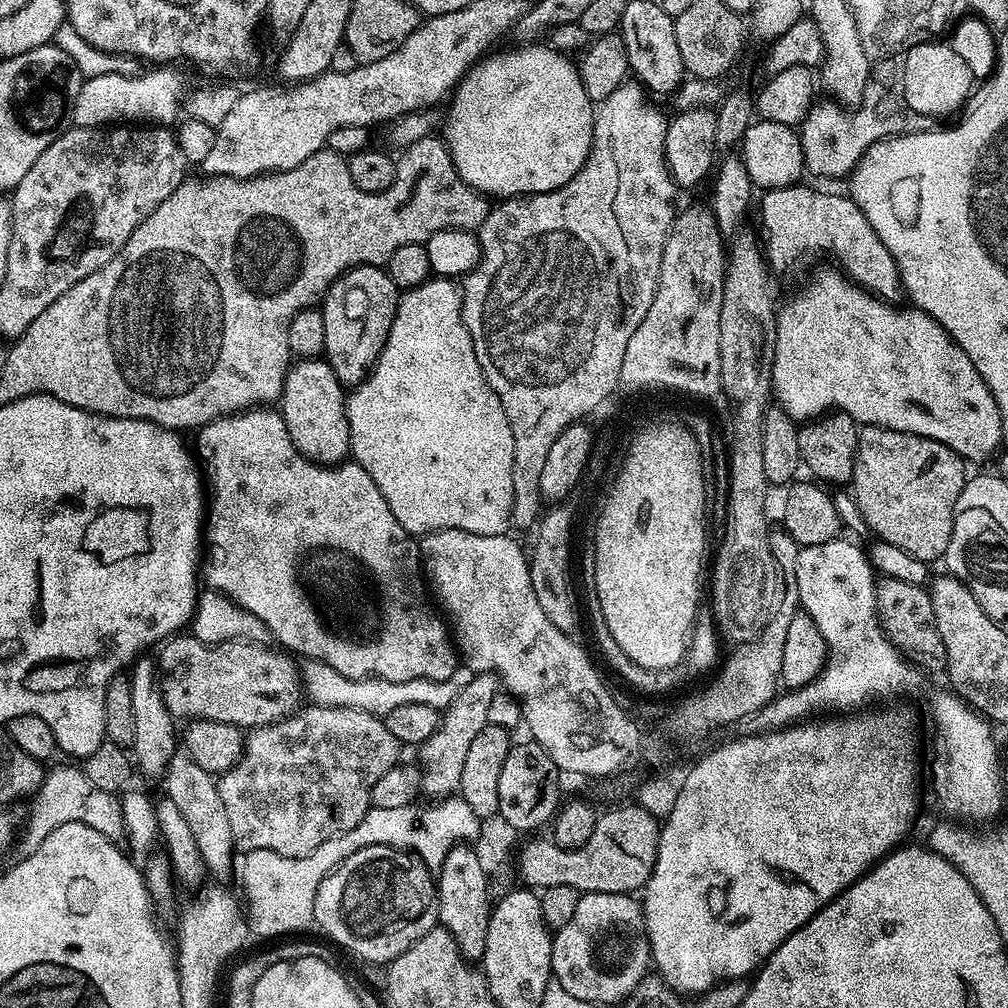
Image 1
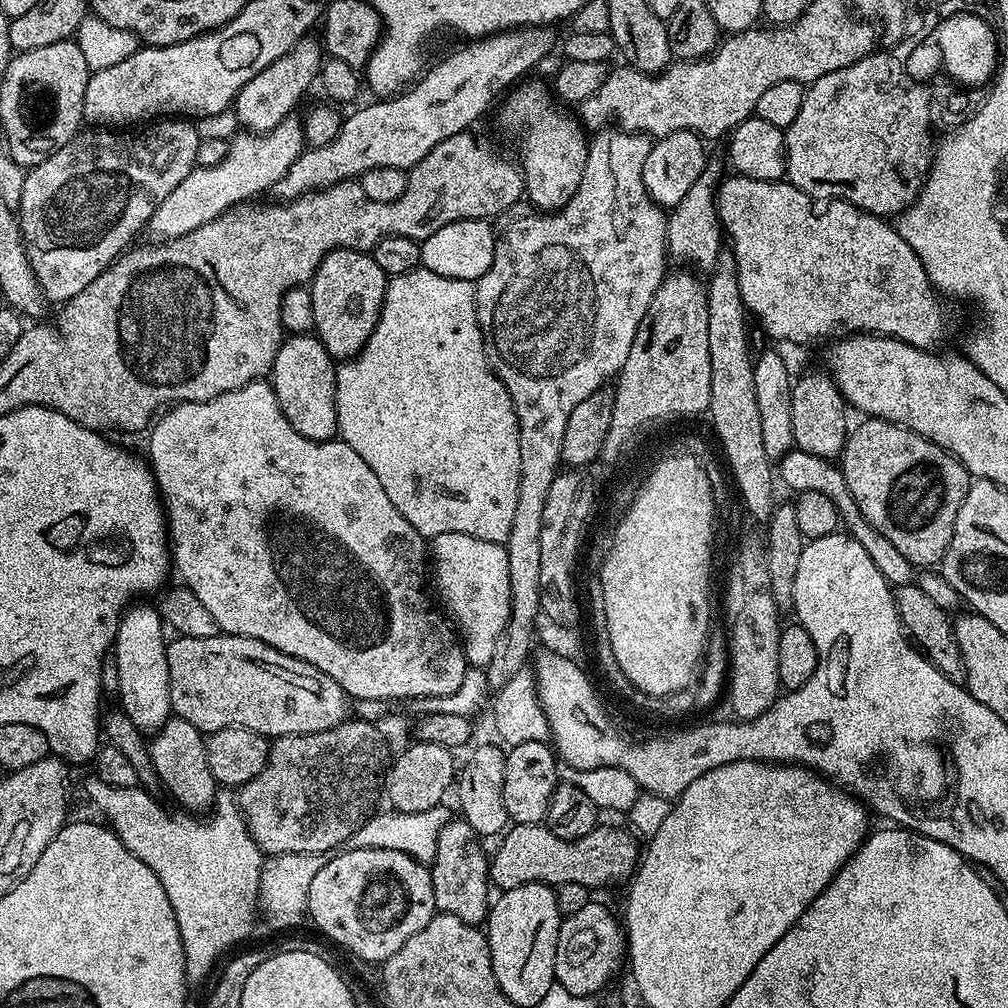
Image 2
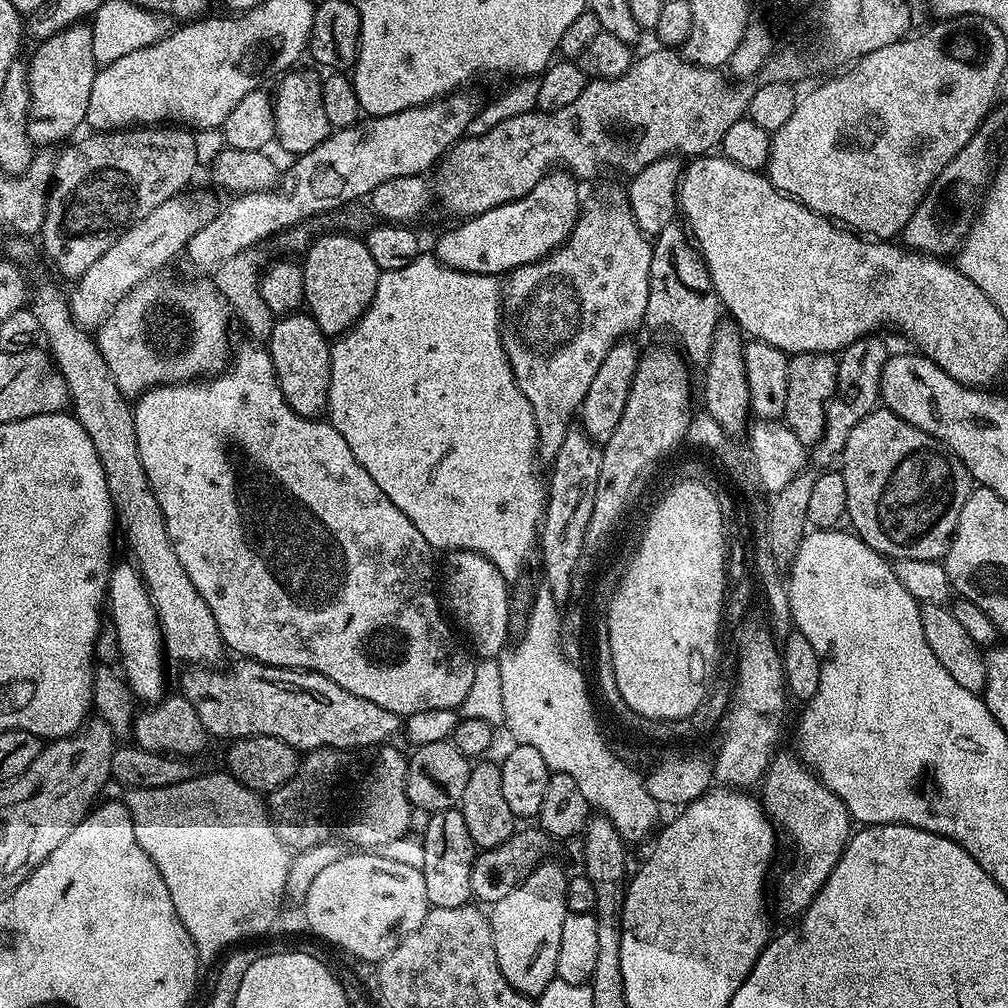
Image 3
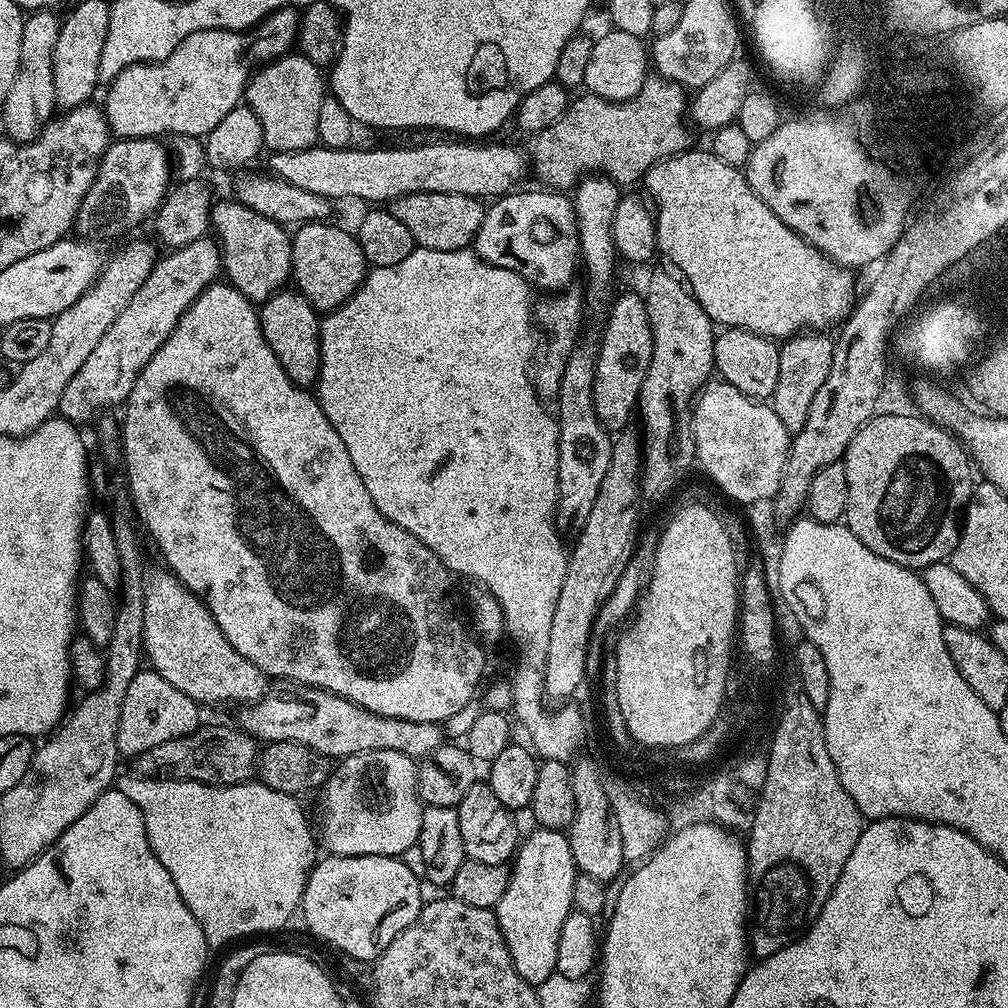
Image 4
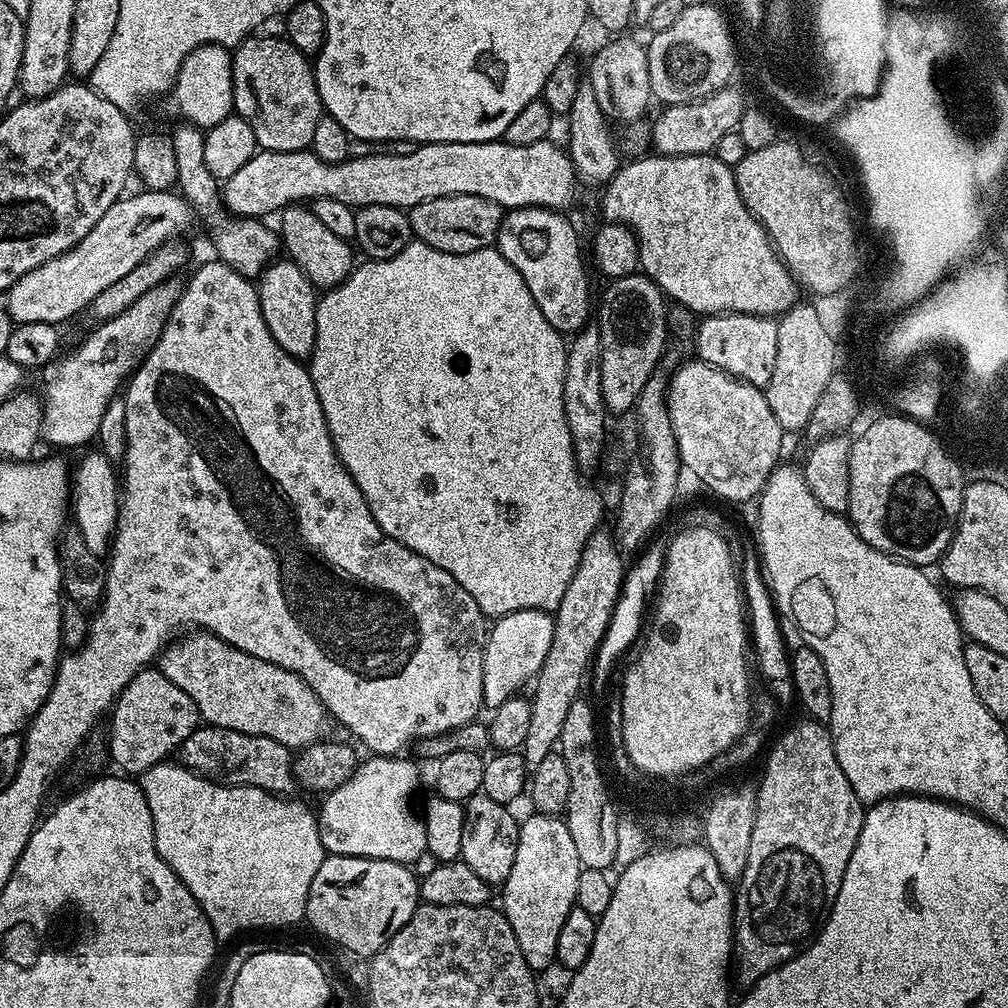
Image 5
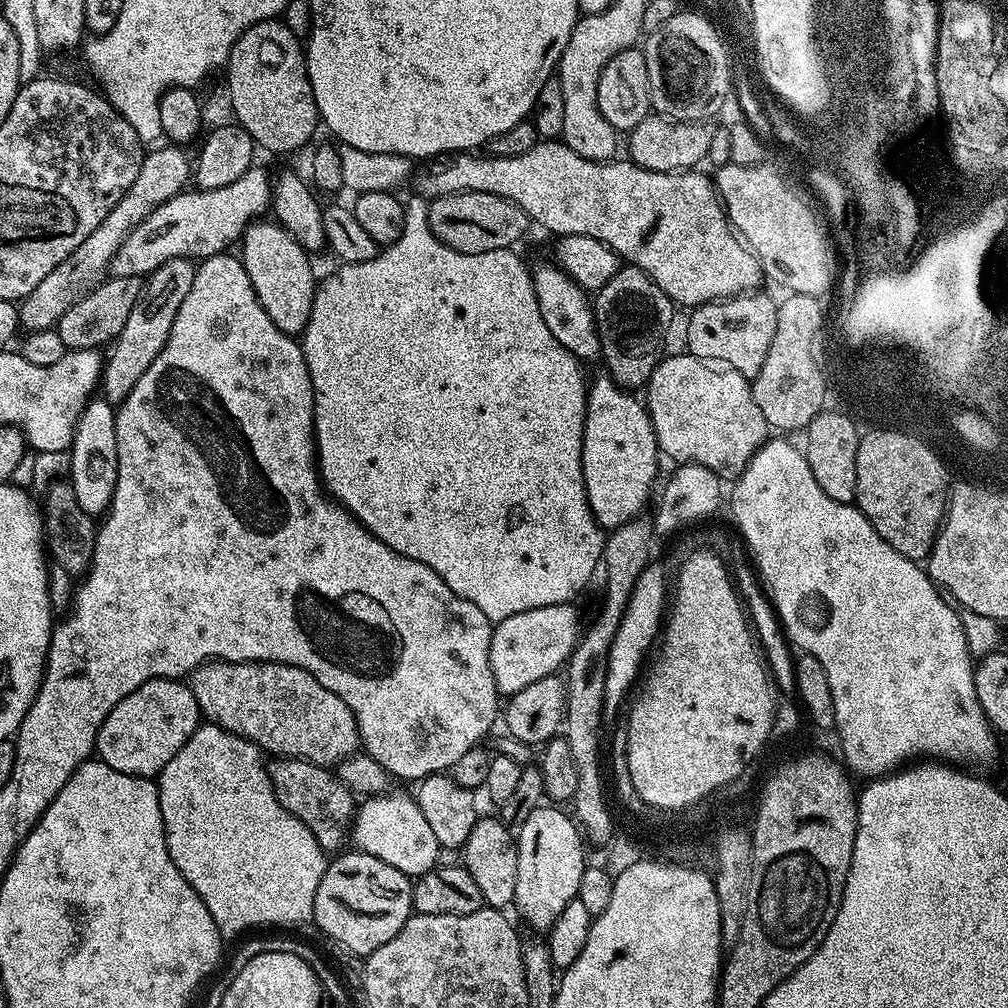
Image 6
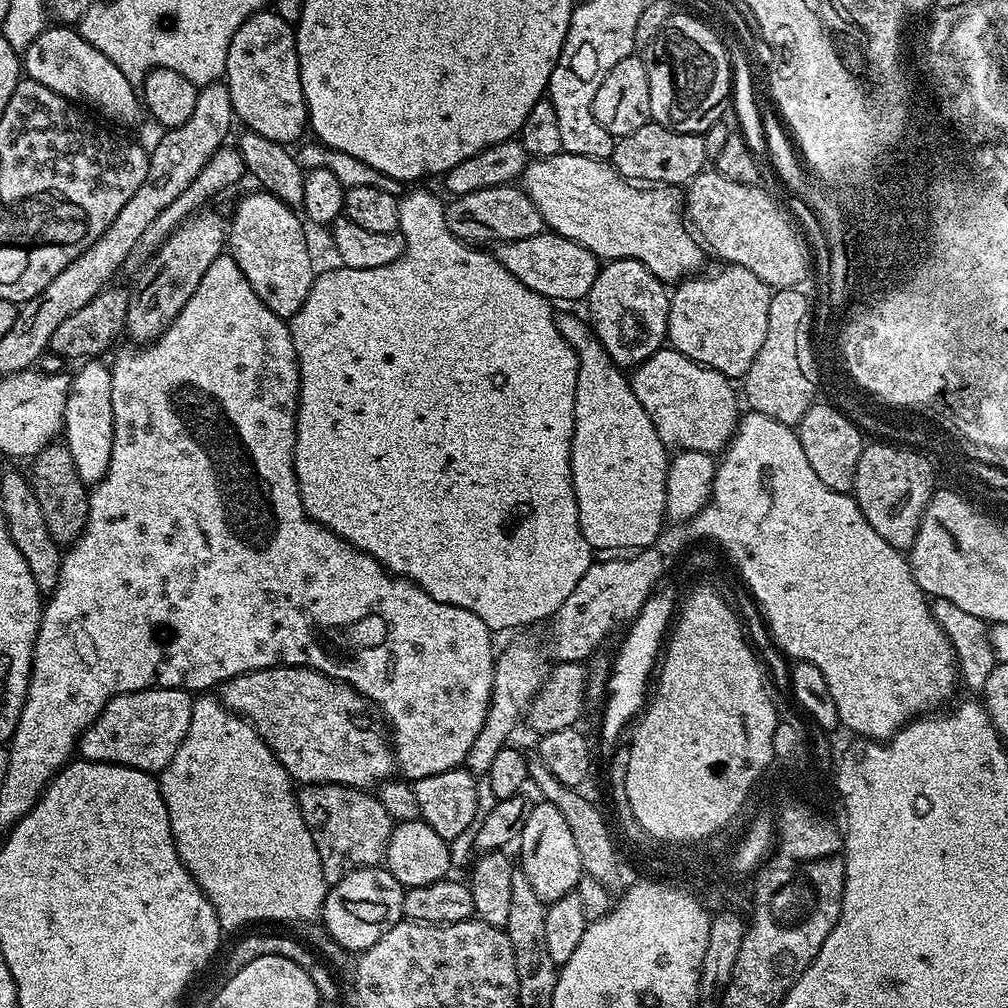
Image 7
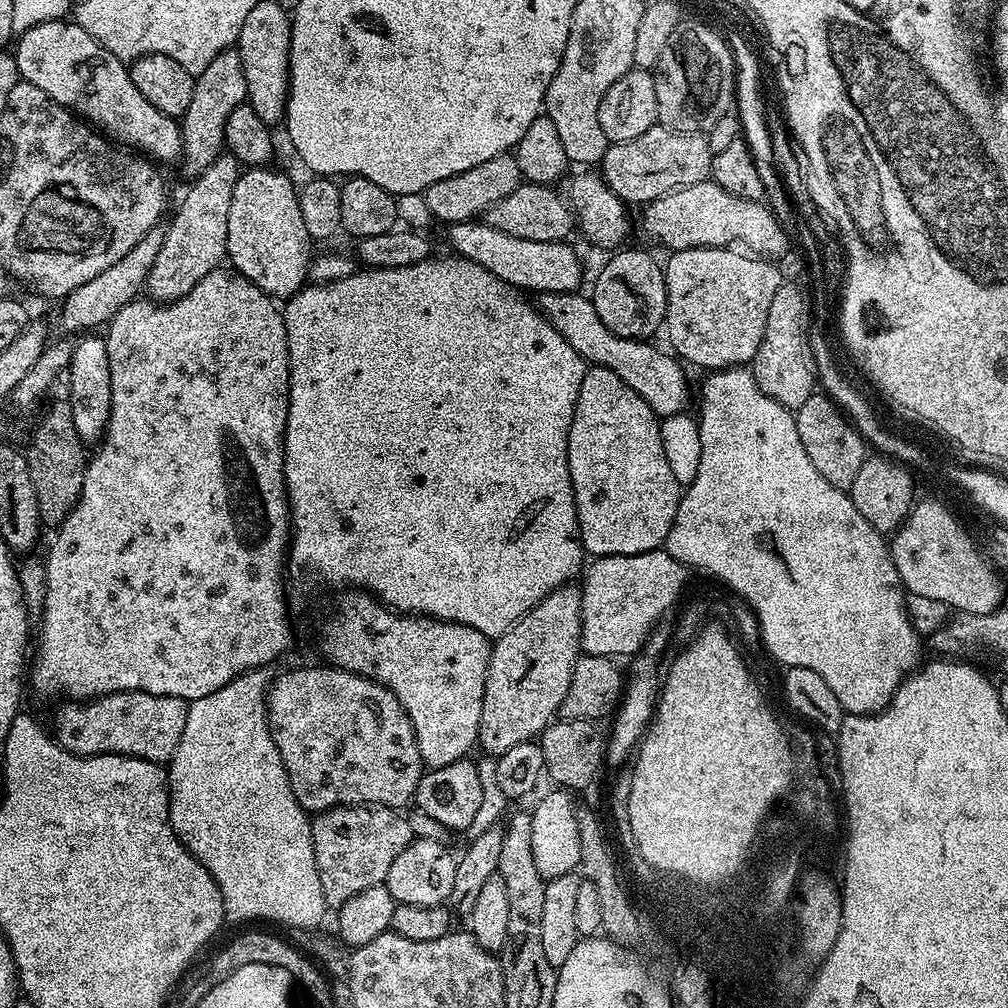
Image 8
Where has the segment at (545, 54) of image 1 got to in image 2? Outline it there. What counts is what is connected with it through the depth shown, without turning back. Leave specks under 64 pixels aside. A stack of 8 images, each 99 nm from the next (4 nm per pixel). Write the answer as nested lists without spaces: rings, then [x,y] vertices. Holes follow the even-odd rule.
[[[533,78],[517,83],[503,97],[500,108],[500,124],[508,132],[516,132],[520,140],[520,156],[518,163],[524,173],[524,187],[531,203],[537,209],[555,212],[557,208],[566,206],[570,198],[574,198],[574,190],[578,190],[578,182],[582,182],[582,170],[586,170],[589,137],[582,127],[581,121],[572,116],[563,107],[555,108],[553,93],[544,84]]]

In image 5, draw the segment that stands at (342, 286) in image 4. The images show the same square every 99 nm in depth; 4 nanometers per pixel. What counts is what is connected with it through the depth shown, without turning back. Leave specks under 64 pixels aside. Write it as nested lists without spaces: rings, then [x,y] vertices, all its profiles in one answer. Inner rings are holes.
[[[297,202],[281,211],[280,228],[278,227],[278,236],[282,241],[282,248],[286,251],[287,259],[293,260],[301,270],[310,278],[310,282],[315,284],[317,289],[327,290],[336,288],[352,273],[354,259],[352,252],[354,248],[347,239],[338,237],[334,231],[330,230],[318,218],[311,207]]]

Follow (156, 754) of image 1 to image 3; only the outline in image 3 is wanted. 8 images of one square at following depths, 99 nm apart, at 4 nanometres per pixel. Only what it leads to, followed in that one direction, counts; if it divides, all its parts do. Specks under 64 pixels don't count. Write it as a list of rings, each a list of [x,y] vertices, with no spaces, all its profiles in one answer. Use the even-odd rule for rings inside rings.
[[[113,563],[112,573],[108,578],[108,595],[106,612],[112,615],[110,627],[117,631],[118,650],[120,651],[118,668],[133,697],[145,705],[156,704],[166,695],[164,689],[164,662],[166,653],[158,614],[154,610],[154,602],[148,593],[144,579],[135,563]]]

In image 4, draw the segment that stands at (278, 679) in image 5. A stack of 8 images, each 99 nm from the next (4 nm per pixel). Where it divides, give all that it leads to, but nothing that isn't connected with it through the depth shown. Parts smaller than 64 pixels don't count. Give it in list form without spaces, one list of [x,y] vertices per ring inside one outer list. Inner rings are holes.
[[[149,567],[145,586],[143,651],[153,671],[196,703],[245,706],[263,699],[269,677],[250,658],[242,658],[222,634],[207,604],[195,596],[167,567]]]

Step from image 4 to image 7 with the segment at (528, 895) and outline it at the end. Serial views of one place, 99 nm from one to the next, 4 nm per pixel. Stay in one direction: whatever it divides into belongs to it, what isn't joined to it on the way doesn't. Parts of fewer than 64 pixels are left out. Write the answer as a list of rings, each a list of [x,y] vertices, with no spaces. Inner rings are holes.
[[[547,802],[533,803],[528,810],[528,817],[522,826],[522,834],[518,841],[518,849],[520,848],[520,860],[518,856],[519,871],[526,874],[526,878],[530,878],[530,886],[534,886],[534,894],[538,894],[538,898],[542,898],[545,905],[553,904],[558,898],[562,898],[566,894],[575,892],[576,883],[580,881],[583,873],[581,859],[578,858],[577,847],[574,846],[573,835],[570,827],[566,824],[566,819],[558,808]]]

